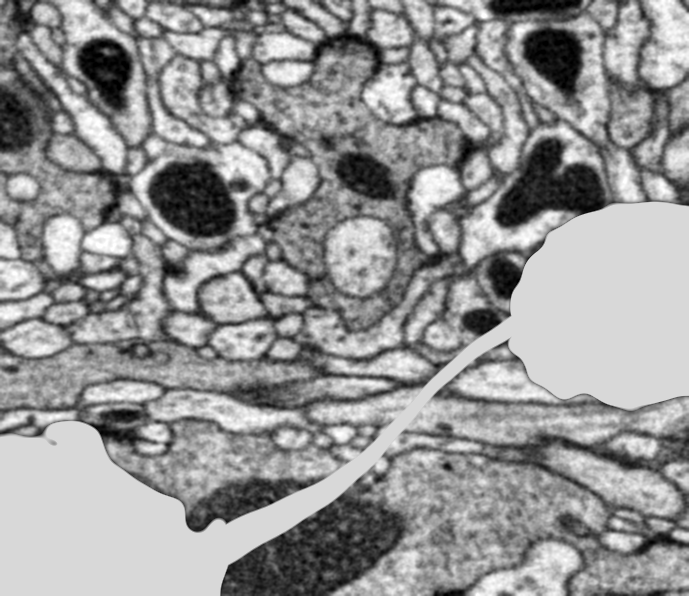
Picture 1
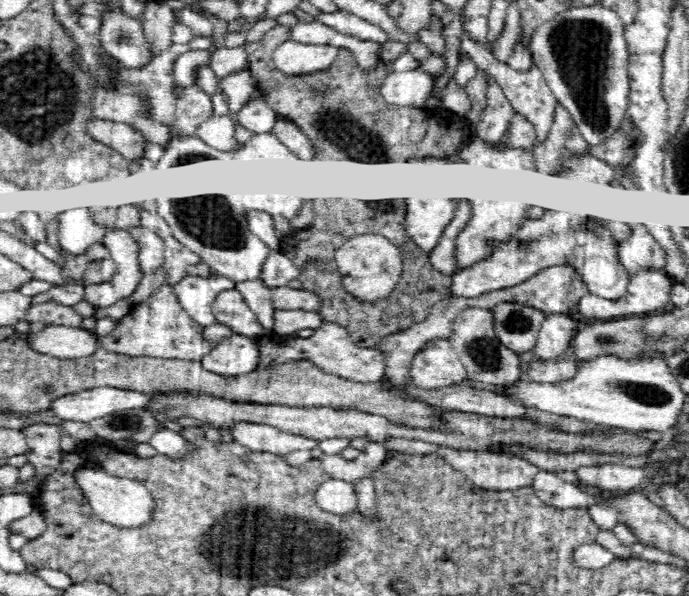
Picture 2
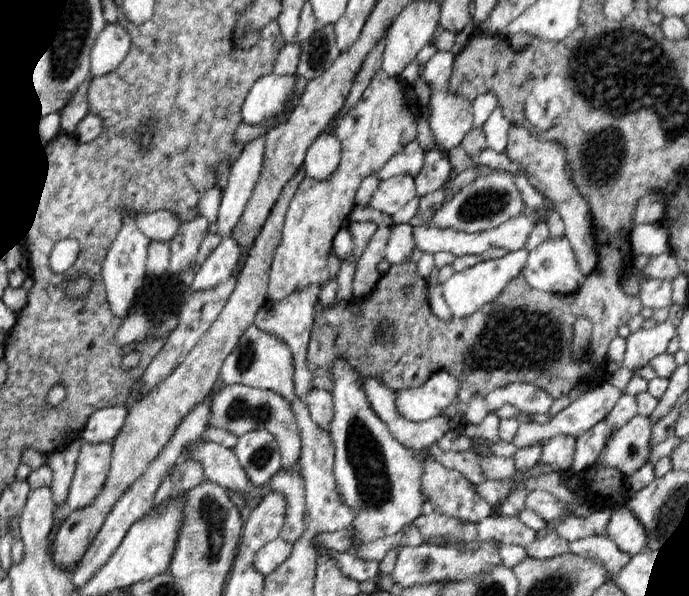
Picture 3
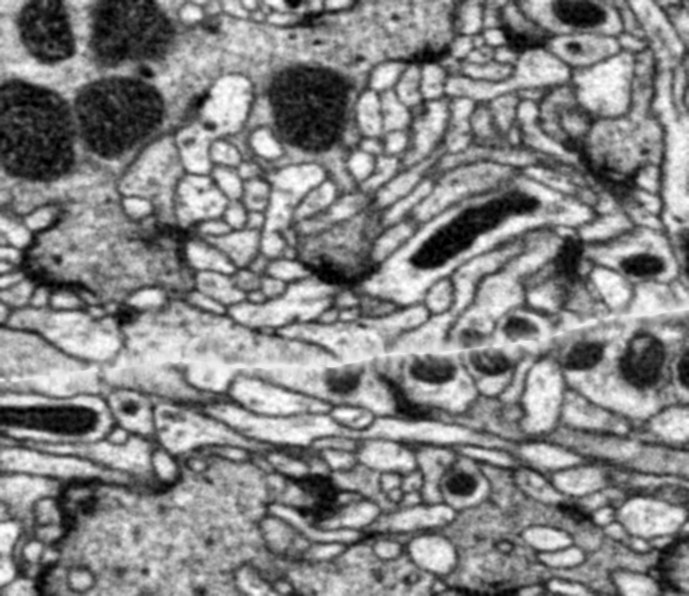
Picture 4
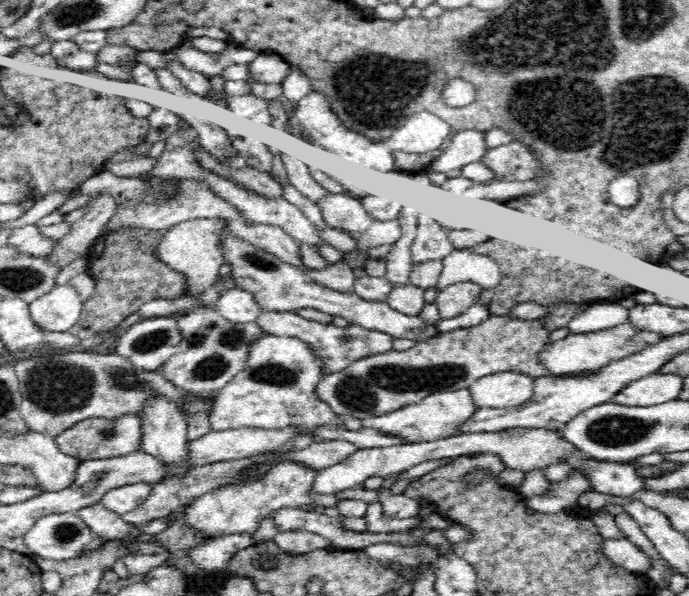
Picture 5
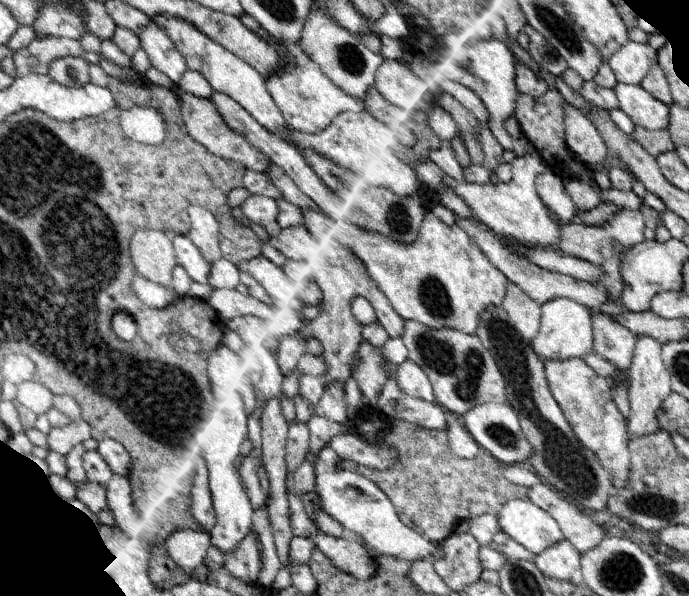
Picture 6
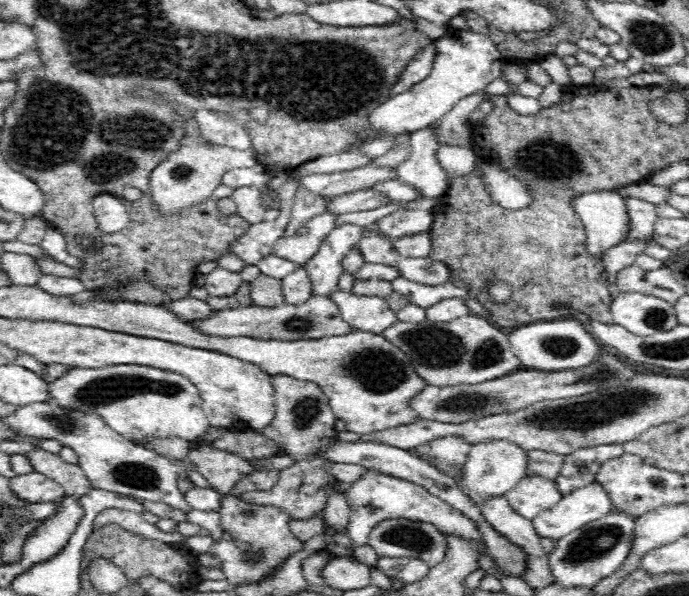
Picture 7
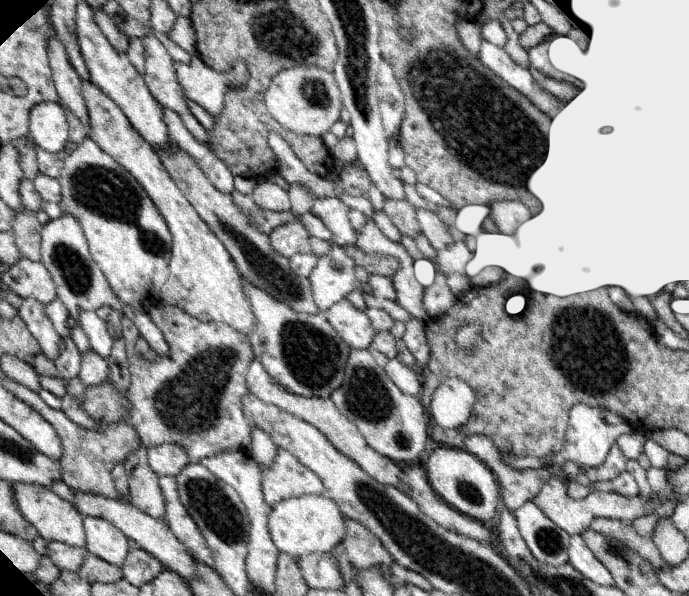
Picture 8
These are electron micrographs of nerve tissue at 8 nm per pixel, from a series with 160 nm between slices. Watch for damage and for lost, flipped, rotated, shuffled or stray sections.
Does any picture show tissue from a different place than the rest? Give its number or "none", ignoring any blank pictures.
none

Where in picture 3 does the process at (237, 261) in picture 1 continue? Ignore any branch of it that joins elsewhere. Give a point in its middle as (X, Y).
(407, 162)

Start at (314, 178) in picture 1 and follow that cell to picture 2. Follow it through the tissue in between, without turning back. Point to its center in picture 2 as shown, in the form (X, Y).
(287, 132)

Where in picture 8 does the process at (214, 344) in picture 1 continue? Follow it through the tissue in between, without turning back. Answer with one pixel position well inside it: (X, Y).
(129, 239)

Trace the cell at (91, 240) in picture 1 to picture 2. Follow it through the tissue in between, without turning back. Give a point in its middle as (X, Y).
(126, 254)

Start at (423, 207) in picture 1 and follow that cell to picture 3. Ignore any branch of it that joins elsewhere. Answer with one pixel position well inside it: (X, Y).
(420, 404)

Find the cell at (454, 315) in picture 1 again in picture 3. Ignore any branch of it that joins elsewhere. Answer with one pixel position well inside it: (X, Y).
(239, 410)

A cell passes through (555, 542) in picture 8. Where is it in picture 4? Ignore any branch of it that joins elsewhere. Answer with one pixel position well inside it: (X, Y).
(616, 290)

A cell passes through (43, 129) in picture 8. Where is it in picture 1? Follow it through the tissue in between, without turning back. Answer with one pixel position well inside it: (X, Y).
(119, 391)

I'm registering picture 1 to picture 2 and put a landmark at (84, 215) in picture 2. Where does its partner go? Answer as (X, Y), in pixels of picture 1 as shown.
(72, 215)

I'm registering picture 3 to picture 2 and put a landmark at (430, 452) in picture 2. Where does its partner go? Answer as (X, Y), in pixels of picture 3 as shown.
(182, 328)

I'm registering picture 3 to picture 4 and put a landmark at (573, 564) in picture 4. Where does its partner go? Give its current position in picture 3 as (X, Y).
(17, 412)

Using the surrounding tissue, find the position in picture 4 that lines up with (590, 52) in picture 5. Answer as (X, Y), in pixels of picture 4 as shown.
(93, 59)

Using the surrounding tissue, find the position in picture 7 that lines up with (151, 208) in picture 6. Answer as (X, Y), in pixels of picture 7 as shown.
(156, 198)

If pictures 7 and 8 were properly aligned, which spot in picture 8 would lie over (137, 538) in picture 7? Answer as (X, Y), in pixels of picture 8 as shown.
(28, 320)

